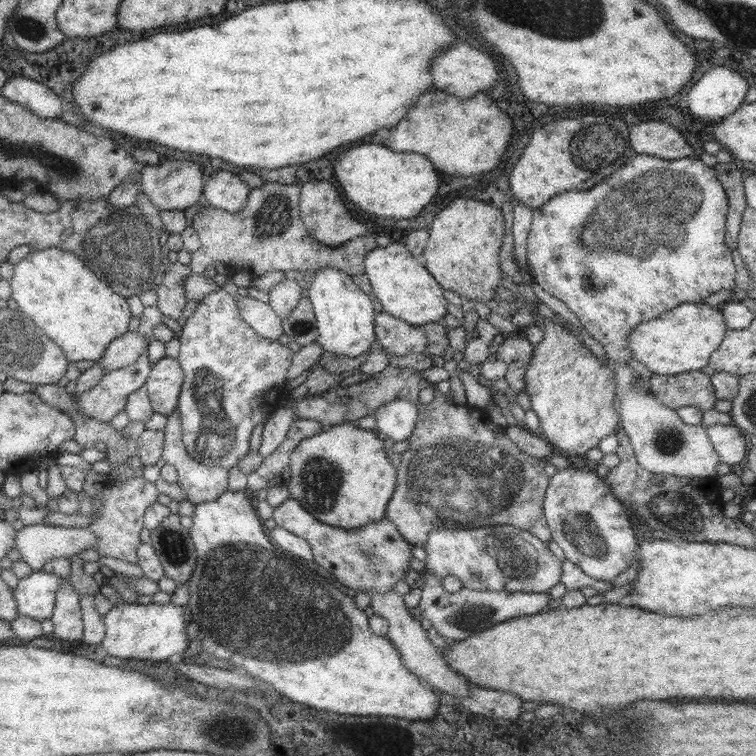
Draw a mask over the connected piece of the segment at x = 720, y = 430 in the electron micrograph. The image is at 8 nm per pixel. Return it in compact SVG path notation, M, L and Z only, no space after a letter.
M713 424L706 426L705 431L718 453L719 461L732 466L744 460L750 449L750 441L734 424Z

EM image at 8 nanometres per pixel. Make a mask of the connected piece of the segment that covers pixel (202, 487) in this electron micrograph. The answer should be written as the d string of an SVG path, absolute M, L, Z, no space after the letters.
M176 409L172 414L167 416L165 425L165 447L163 448L162 458L167 463L176 467L179 474L179 482L181 488L187 495L186 498L194 504L214 500L218 495L221 495L228 489L229 470L224 467L204 465L197 460L194 460L188 452L186 452L185 444L183 443L183 432L181 427L181 414Z

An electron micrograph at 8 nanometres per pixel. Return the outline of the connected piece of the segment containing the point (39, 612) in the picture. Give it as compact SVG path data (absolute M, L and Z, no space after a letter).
M42 569L19 579L14 590L18 613L42 621L54 613L56 595L62 586L59 576Z

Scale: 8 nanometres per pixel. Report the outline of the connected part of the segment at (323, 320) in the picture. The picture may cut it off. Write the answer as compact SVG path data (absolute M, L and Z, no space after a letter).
M336 268L319 269L310 277L309 287L306 289L306 296L311 300L317 318L318 336L316 342L321 344L325 351L346 357L358 357L359 354L369 350L370 344L377 339L375 337L376 310L374 310L370 296L354 283L351 274L336 270Z

